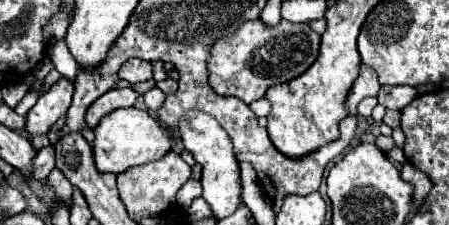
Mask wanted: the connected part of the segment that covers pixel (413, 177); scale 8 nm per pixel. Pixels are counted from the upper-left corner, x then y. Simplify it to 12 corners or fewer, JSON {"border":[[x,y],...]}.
{"border":[[411,162],[401,168],[403,180],[413,184],[413,208],[433,188],[431,178]]}

